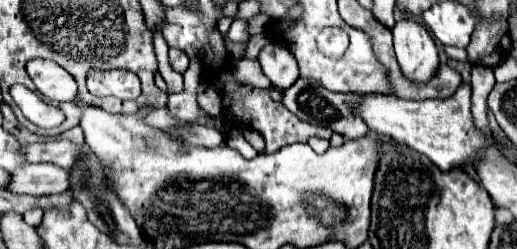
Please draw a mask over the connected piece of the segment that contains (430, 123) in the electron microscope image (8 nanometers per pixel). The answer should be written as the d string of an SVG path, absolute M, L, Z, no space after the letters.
M467 82L445 100L405 100L389 94L357 94L359 102L351 104L351 110L359 114L369 130L385 134L399 144L407 144L411 150L427 156L443 172L477 160L479 152L487 146L481 132L475 130L471 118L471 88Z

